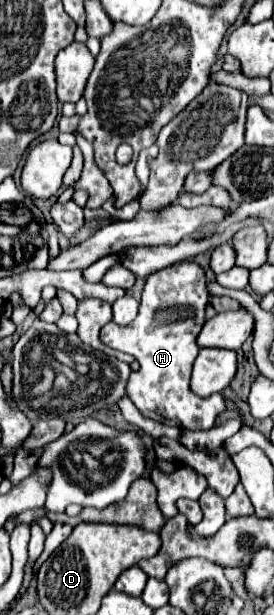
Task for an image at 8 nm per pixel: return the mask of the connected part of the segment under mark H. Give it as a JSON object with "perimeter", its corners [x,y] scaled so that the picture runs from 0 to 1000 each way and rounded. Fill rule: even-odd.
{"perimeter":[[[639,428],[609,437],[558,444],[551,450],[536,450],[515,496],[507,496],[507,512],[471,528],[376,532],[376,538],[361,545],[369,554],[405,567],[478,574],[515,593],[507,603],[493,610],[478,610],[478,620],[464,623],[464,642],[493,655],[493,662],[515,668],[522,678],[544,678],[544,681],[566,681],[566,685],[609,691],[613,685],[635,685],[675,698],[770,698],[792,688],[799,672],[821,668],[814,642],[792,639],[770,646],[719,646],[690,629],[697,597],[726,574],[719,545],[748,525],[755,489],[763,489],[763,473],[755,473],[755,454],[748,454],[741,437],[712,428]]]}

